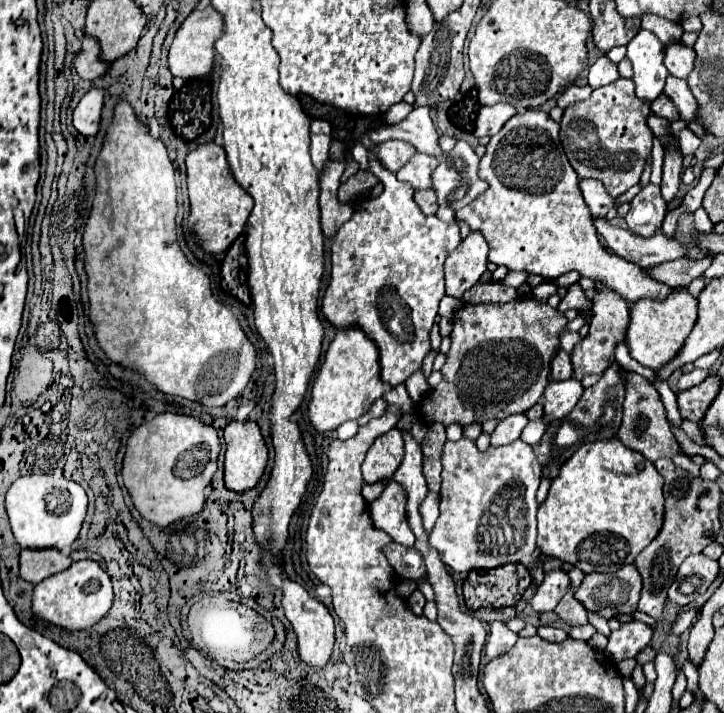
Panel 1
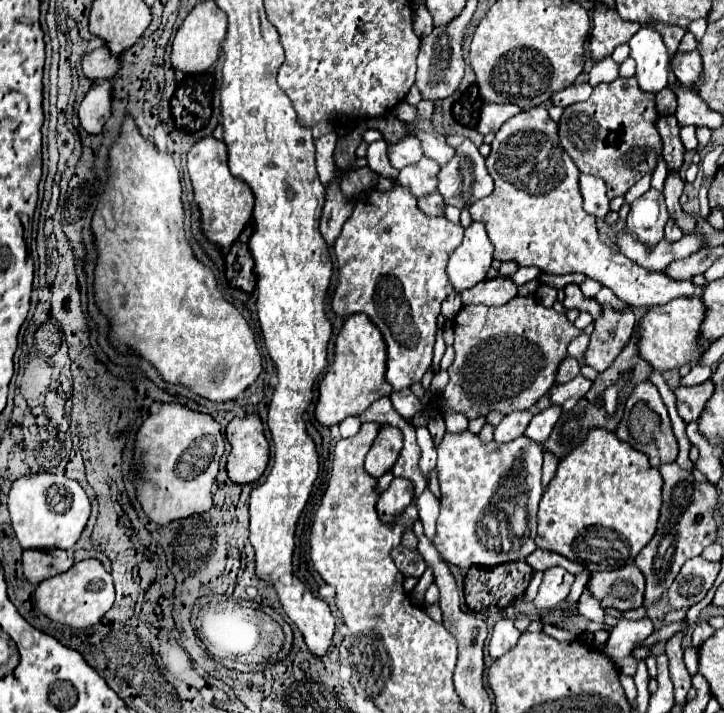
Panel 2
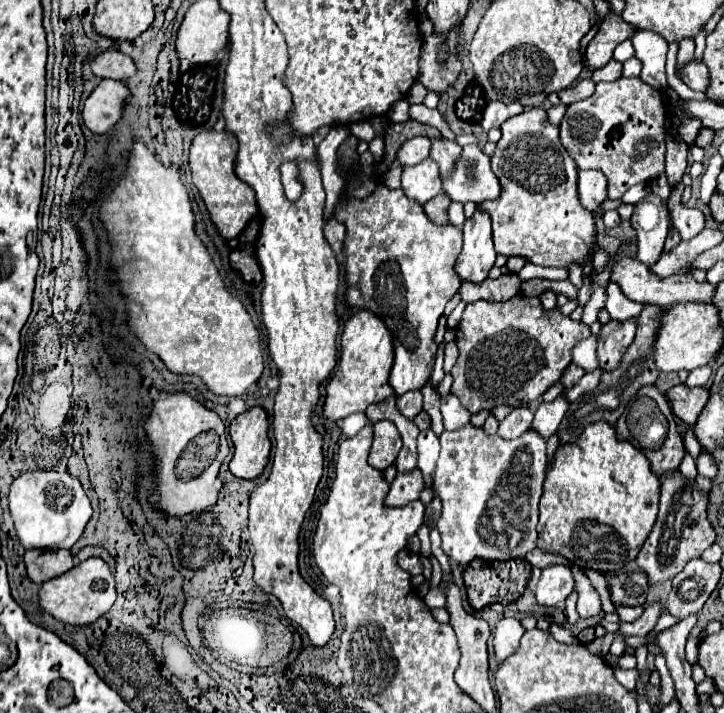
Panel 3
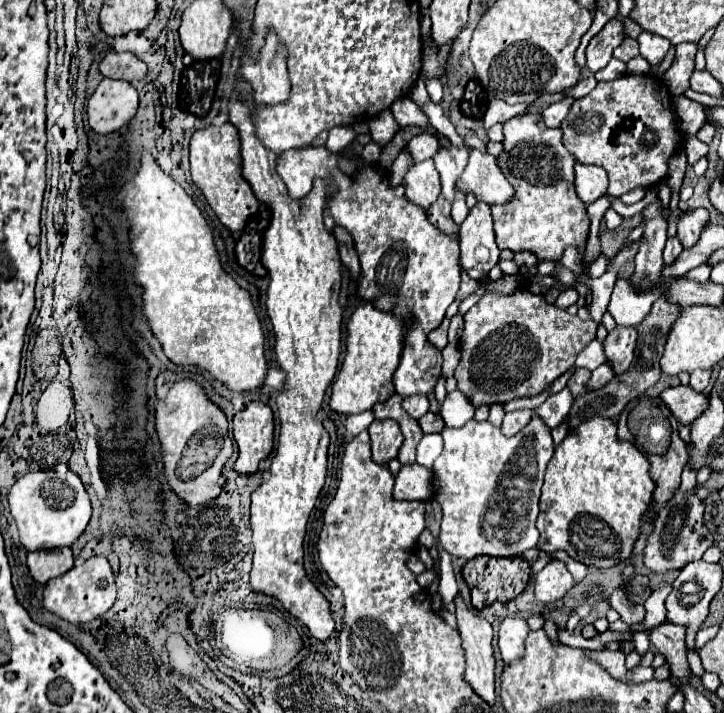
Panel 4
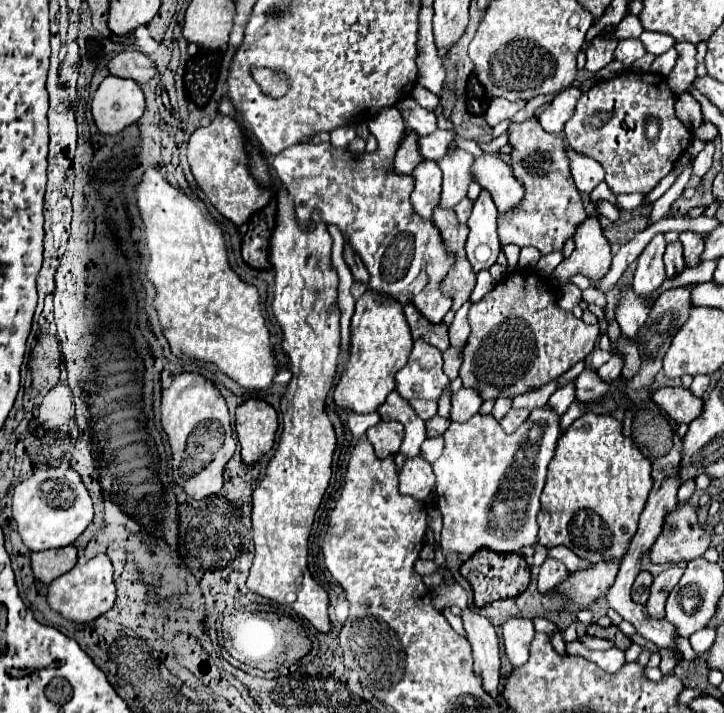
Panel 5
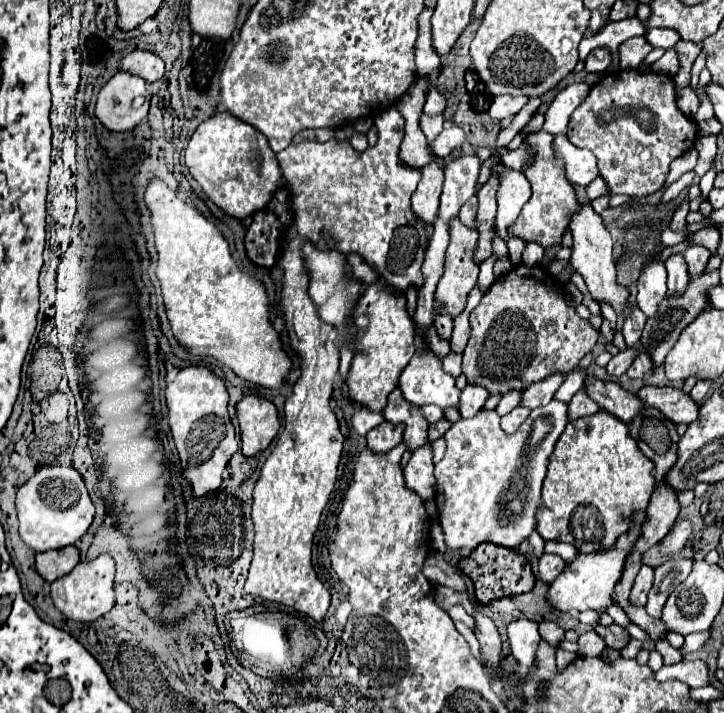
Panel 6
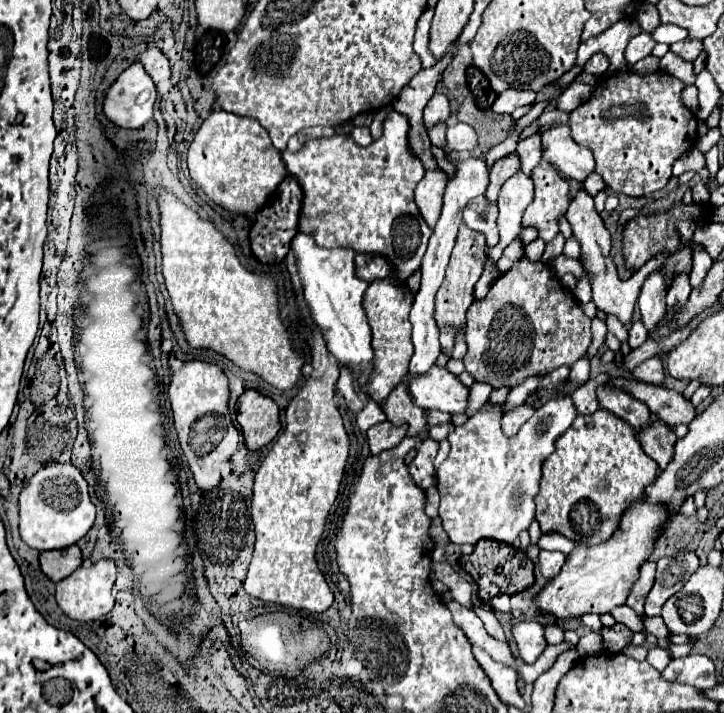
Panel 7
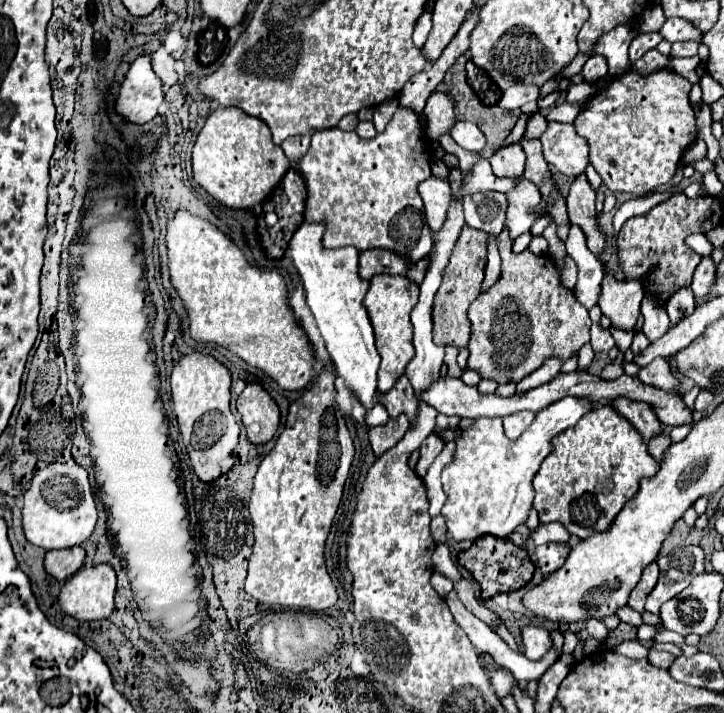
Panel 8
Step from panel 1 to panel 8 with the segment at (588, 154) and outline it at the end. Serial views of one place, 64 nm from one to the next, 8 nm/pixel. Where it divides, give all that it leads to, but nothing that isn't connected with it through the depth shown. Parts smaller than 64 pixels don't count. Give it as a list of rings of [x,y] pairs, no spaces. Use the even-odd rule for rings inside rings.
[[[670,70],[648,76],[624,72],[594,94],[574,120],[576,134],[588,142],[590,162],[612,192],[644,196],[676,174],[682,154],[696,140],[694,110],[688,102],[692,84]]]

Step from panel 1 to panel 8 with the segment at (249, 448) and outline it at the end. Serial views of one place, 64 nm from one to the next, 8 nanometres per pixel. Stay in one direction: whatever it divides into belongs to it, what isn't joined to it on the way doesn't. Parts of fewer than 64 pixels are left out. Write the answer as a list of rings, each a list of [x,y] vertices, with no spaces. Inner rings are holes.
[[[248,384],[238,396],[236,410],[242,416],[246,436],[252,444],[266,444],[278,430],[280,410],[278,404],[260,384]]]

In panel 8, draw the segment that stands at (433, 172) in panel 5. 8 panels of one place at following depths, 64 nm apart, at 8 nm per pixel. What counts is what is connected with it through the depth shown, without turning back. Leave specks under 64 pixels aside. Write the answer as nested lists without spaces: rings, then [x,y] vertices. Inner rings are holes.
[[[430,176],[420,184],[418,192],[420,192],[420,198],[424,200],[426,222],[432,232],[438,232],[440,226],[444,224],[444,216],[450,204],[450,184],[446,178]]]

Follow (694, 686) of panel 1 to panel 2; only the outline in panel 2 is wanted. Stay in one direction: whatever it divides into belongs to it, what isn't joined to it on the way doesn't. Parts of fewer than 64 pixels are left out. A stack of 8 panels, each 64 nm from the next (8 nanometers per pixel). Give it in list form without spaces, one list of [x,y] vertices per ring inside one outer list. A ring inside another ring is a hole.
[[[692,646],[686,648],[686,652],[684,652],[684,662],[686,662],[690,674],[694,676],[694,674],[698,672],[698,652],[696,652]]]

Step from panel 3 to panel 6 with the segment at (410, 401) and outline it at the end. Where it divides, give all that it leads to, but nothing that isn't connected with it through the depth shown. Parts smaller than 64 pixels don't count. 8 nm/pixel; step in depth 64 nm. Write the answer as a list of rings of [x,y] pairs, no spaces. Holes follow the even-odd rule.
[[[426,404],[426,406],[420,406],[420,412],[424,414],[424,418],[428,420],[428,424],[434,424],[442,418],[442,408],[436,408],[436,404]]]

